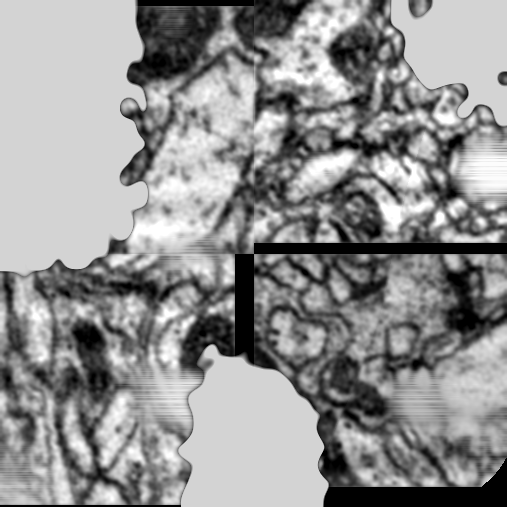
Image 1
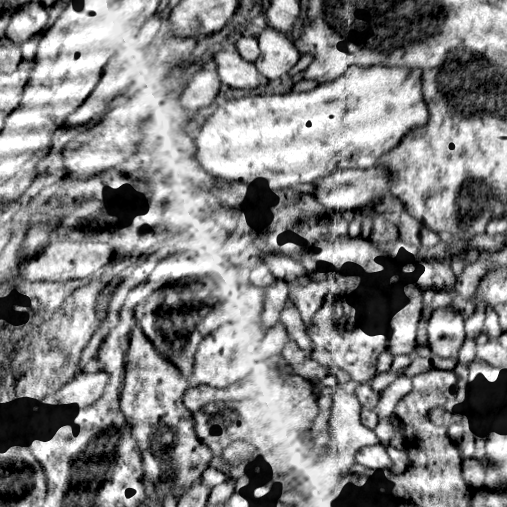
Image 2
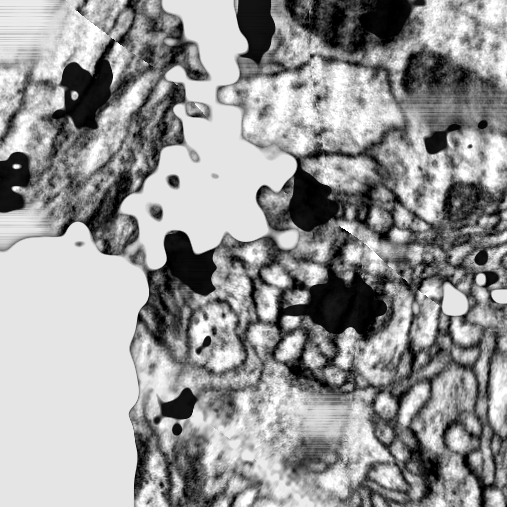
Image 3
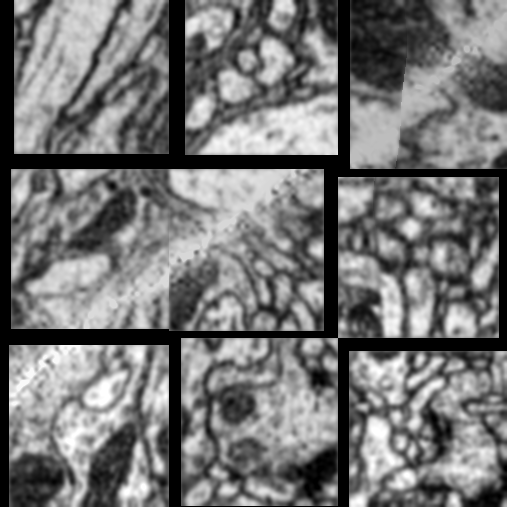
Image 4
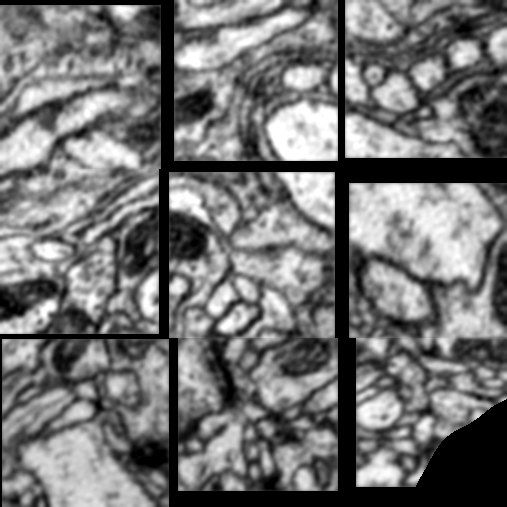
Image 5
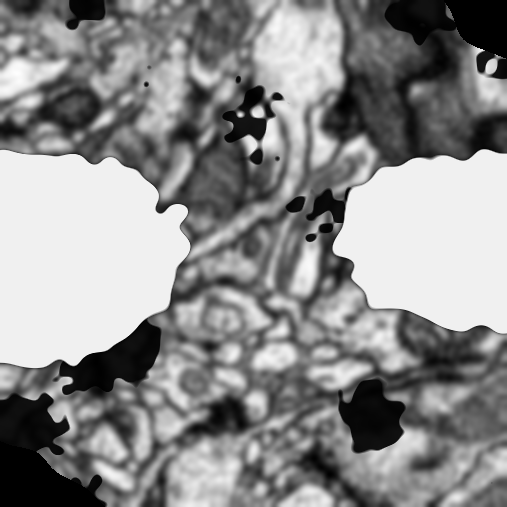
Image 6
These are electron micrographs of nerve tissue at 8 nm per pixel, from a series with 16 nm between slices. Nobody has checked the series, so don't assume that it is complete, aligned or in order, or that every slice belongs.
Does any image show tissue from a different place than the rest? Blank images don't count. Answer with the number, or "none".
6

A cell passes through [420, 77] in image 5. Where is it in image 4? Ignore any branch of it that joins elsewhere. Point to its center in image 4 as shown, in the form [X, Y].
[283, 10]

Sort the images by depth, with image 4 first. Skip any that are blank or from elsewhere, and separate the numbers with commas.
4, 2, 3, 1, 5

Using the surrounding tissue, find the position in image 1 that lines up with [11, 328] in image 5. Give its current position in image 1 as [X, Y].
[353, 453]

